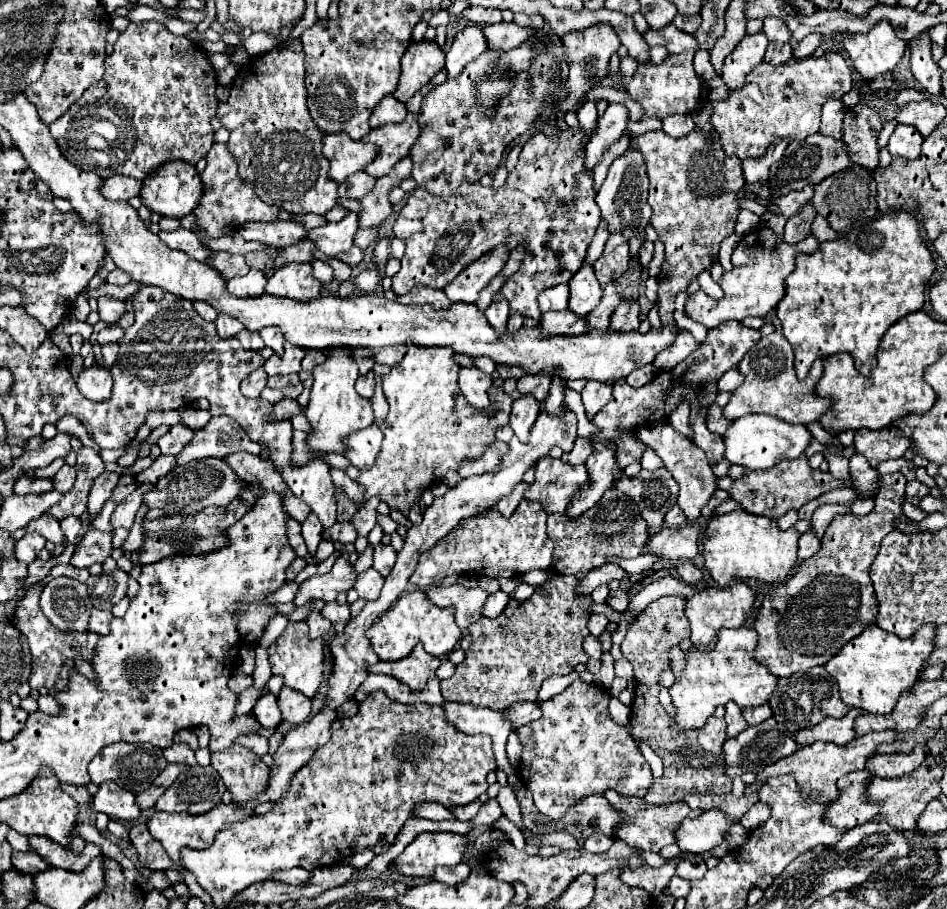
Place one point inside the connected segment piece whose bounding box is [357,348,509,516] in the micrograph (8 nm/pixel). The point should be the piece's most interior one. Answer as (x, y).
(430, 428)

